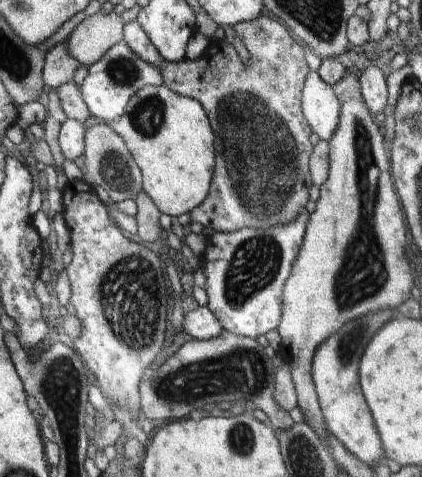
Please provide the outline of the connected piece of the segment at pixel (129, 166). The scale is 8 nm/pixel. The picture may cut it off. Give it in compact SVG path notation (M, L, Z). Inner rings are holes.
M92 121L85 129L85 151L80 160L83 169L82 181L87 182L91 187L106 194L107 198L114 202L122 200L136 200L143 191L143 176L136 165L131 152L127 149L122 137L107 124L99 121Z

